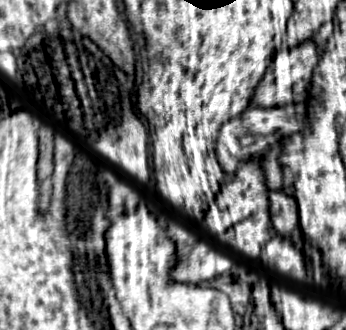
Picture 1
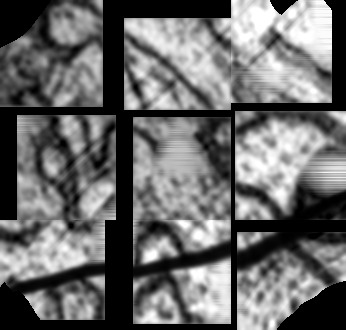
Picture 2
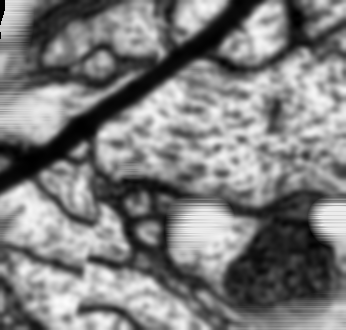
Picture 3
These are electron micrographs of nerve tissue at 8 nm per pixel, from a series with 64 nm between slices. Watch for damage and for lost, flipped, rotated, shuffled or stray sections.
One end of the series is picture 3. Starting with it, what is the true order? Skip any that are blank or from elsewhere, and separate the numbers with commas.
3, 2, 1

